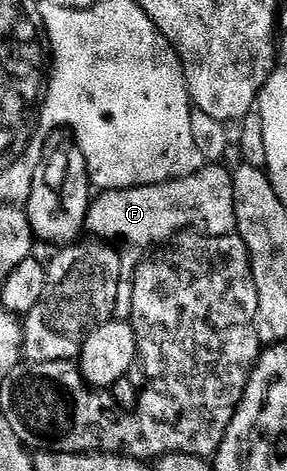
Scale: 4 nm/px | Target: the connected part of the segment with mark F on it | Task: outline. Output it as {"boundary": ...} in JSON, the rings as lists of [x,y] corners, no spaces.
{"boundary":[[[206,164],[199,174],[190,174],[187,178],[175,176],[154,186],[99,193],[99,198],[89,203],[85,229],[91,230],[95,239],[110,244],[127,242],[130,246],[150,247],[179,232],[201,232],[212,236],[230,234],[236,226],[234,179],[231,171],[224,167],[222,164]]]}

